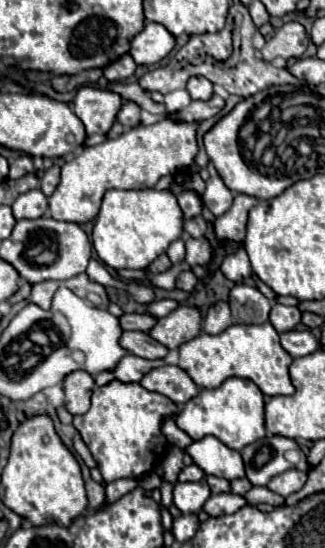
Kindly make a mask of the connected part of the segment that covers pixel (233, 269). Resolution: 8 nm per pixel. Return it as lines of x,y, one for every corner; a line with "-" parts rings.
239,247
235,253
227,253
221,261
221,271
227,279
231,279
235,283
249,279
253,275
253,269
251,269
251,263
249,263
245,249

